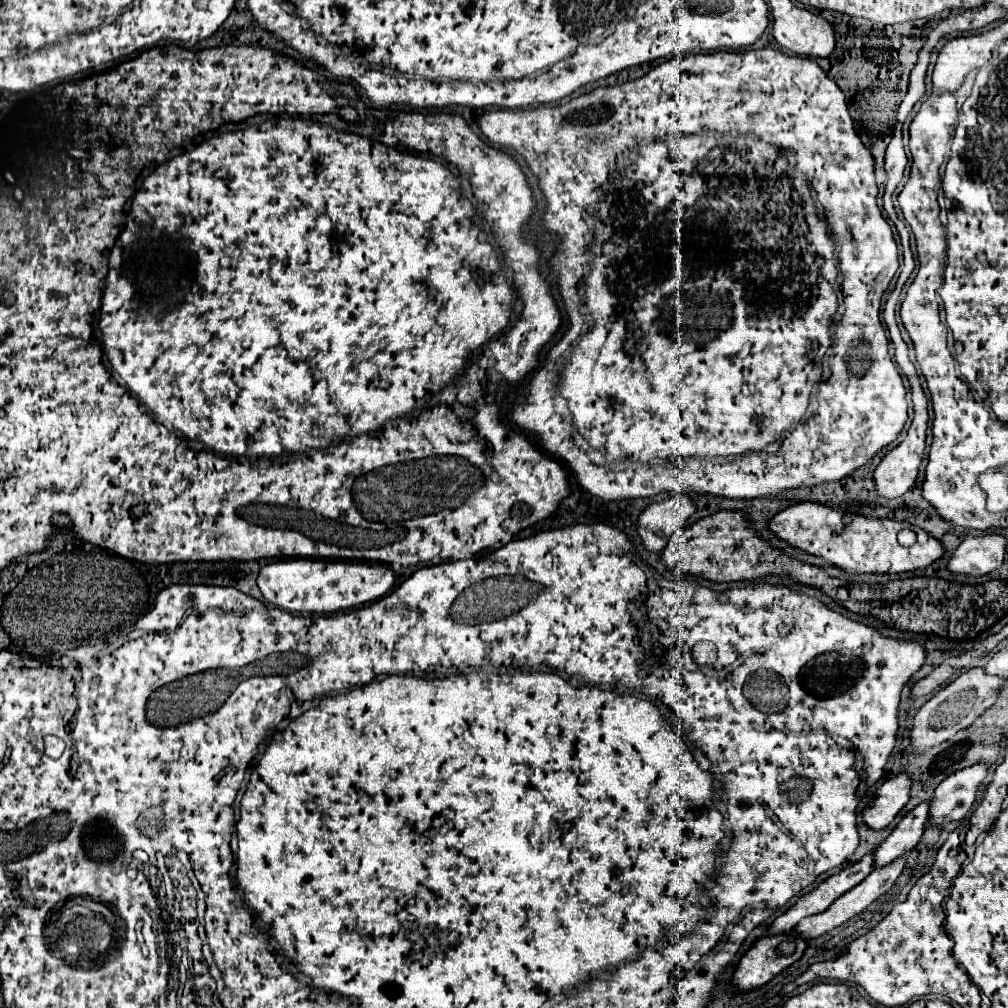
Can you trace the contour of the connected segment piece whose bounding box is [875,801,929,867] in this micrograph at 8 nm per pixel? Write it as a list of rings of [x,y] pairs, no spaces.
[[[923,801],[913,811],[909,811],[891,831],[891,835],[875,849],[875,867],[883,867],[895,861],[899,855],[911,851],[923,837],[927,825],[929,825],[929,801]]]

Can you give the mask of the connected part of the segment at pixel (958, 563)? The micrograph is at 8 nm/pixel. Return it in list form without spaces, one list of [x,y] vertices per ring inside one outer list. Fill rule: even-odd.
[[[1003,535],[965,537],[949,561],[949,571],[965,575],[985,575],[1003,565],[1007,539]]]

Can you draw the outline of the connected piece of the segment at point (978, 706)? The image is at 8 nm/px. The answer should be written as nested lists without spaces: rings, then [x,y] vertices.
[[[973,667],[961,673],[955,681],[951,681],[947,687],[935,693],[915,715],[913,731],[911,731],[911,753],[923,753],[951,739],[957,731],[969,727],[979,715],[985,713],[985,709],[989,709],[997,701],[1003,683],[1005,679],[999,679],[997,675],[987,675],[983,667]]]

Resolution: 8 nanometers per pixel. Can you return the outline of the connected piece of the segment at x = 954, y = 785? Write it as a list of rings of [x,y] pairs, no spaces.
[[[979,761],[949,775],[931,799],[931,823],[963,819],[975,803],[975,797],[989,773],[989,765]]]

